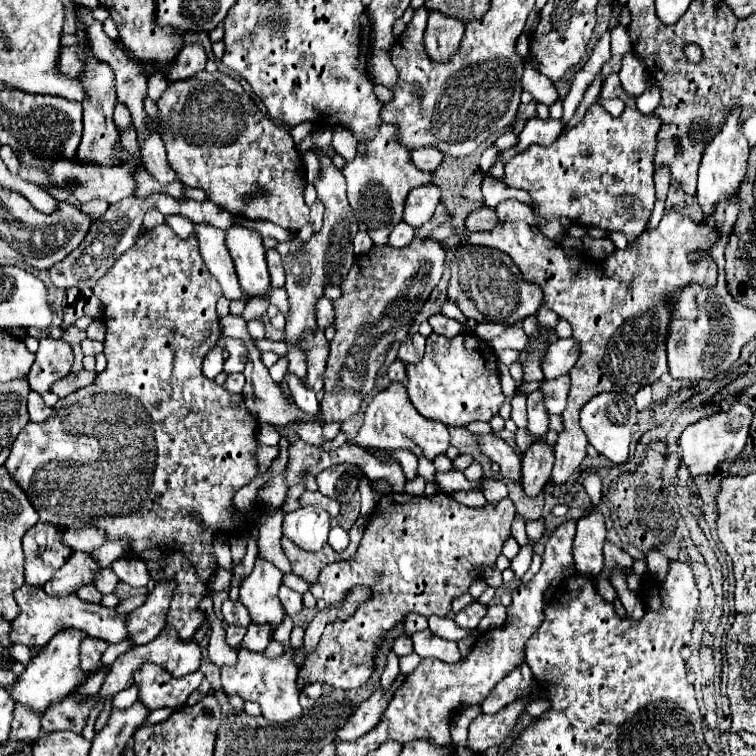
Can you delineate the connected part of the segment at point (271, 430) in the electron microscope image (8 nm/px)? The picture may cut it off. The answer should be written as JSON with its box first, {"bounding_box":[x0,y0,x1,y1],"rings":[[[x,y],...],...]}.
{"bounding_box":[257,423,280,445],"rings":[[[269,423],[260,424],[257,432],[257,440],[266,445],[279,445],[280,435],[274,425]]]}

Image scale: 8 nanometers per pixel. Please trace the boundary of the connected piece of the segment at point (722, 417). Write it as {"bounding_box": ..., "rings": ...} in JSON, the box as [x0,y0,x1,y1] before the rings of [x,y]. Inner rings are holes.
{"bounding_box":[680,402,752,476],"rings":[[[734,402],[728,412],[718,412],[708,416],[706,420],[700,420],[696,424],[690,424],[682,434],[680,434],[680,460],[682,464],[688,466],[692,476],[702,476],[702,474],[712,474],[720,462],[724,460],[734,460],[746,444],[748,438],[748,426],[752,420],[752,412],[748,404],[744,402]]]}

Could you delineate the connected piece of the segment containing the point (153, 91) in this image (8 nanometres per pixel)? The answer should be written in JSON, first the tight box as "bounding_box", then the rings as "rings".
{"bounding_box":[148,72,168,100],"rings":[[[156,72],[156,76],[150,76],[150,80],[148,80],[148,96],[152,100],[158,100],[166,86],[168,86],[168,80],[166,80],[164,72]]]}

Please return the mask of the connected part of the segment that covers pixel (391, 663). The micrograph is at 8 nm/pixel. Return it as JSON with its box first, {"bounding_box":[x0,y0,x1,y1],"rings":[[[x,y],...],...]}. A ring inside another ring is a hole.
{"bounding_box":[382,650,398,688],"rings":[[[390,650],[386,656],[386,668],[382,672],[382,688],[390,688],[398,676],[398,656]]]}

